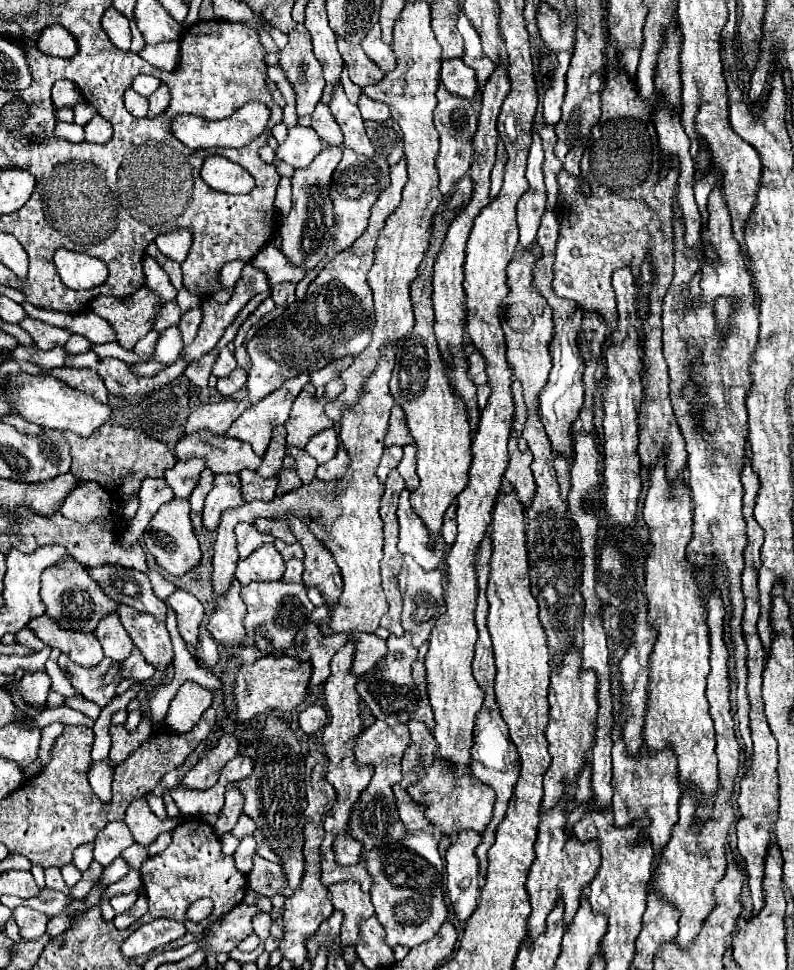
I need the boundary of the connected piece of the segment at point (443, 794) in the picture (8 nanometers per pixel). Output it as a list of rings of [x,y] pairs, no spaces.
[[[439,757],[429,767],[427,775],[417,783],[407,787],[413,801],[425,807],[425,817],[433,827],[439,827],[443,835],[455,835],[463,829],[473,829],[477,833],[483,833],[493,817],[493,803],[495,793],[491,787],[475,781],[471,773],[465,773],[463,777],[455,777]]]

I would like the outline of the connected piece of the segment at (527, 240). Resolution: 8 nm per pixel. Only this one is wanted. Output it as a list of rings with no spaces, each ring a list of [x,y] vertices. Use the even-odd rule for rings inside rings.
[[[533,131],[533,143],[529,151],[529,163],[527,163],[527,181],[529,181],[529,191],[521,195],[519,205],[517,205],[517,223],[519,223],[519,243],[523,247],[529,247],[535,241],[541,217],[545,213],[547,205],[547,191],[543,185],[543,147],[541,139]]]

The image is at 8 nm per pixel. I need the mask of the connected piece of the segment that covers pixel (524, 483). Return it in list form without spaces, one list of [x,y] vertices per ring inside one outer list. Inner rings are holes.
[[[511,435],[511,441],[509,441],[509,467],[505,471],[505,479],[515,487],[519,499],[524,506],[524,523],[525,531],[527,530],[527,521],[525,521],[526,511],[531,503],[531,497],[535,493],[535,481],[533,481],[533,475],[531,475],[531,461],[533,461],[533,453],[527,449],[525,453],[519,451],[517,447],[517,439],[515,435]]]

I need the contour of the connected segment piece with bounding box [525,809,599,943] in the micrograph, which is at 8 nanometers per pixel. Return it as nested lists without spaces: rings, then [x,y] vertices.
[[[551,809],[551,813],[541,815],[539,835],[535,841],[535,855],[537,857],[529,869],[527,883],[525,883],[529,903],[531,903],[531,913],[527,917],[527,941],[529,943],[533,943],[539,935],[545,933],[545,919],[555,909],[555,905],[559,901],[565,905],[563,919],[565,919],[565,925],[569,925],[579,909],[581,895],[583,895],[585,887],[597,875],[599,847],[591,845],[591,843],[581,845],[579,841],[575,841],[575,837],[567,837],[565,825],[567,825],[567,815],[559,813],[559,809]]]

